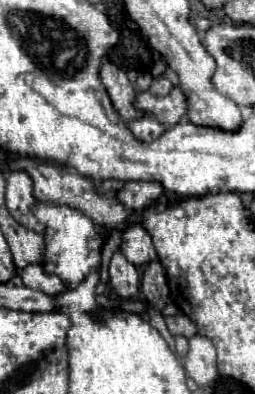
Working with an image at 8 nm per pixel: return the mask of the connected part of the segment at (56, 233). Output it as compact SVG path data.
M36 201L32 205L32 213L40 223L46 225L44 229L44 259L42 269L48 275L58 275L68 289L78 287L92 269L100 267L104 237L98 235L96 225L88 219L82 211L68 207L68 205L54 205Z

